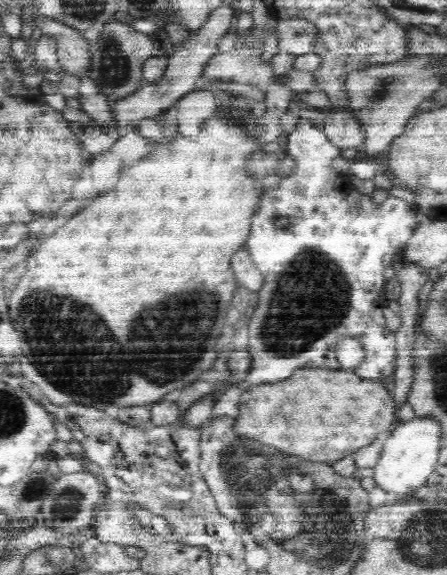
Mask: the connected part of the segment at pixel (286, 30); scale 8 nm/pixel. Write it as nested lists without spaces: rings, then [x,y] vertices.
[[[277,18],[277,20],[278,47],[288,49],[297,55],[313,52],[323,35],[323,31],[316,23],[305,18]]]

